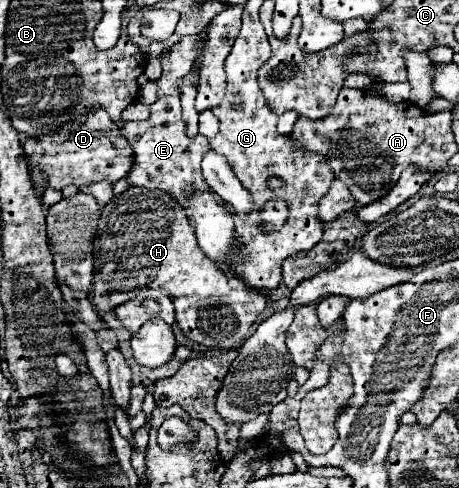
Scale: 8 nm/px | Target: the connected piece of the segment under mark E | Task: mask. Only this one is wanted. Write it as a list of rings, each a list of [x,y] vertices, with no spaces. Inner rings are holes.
[[[184,37],[182,41],[174,43],[168,53],[164,55],[166,61],[162,63],[162,77],[156,83],[158,87],[158,99],[148,105],[150,107],[150,119],[140,123],[126,121],[120,127],[122,137],[130,143],[134,149],[134,165],[130,173],[126,175],[126,181],[136,187],[146,189],[162,189],[170,193],[186,211],[190,225],[196,231],[198,245],[202,253],[212,259],[222,271],[232,273],[240,265],[240,253],[242,247],[234,235],[234,215],[226,211],[226,205],[222,199],[206,185],[200,169],[200,161],[206,151],[210,151],[210,145],[204,137],[188,137],[186,123],[182,119],[182,107],[178,97],[178,79],[182,79],[192,63],[194,63],[194,45],[196,37]]]

